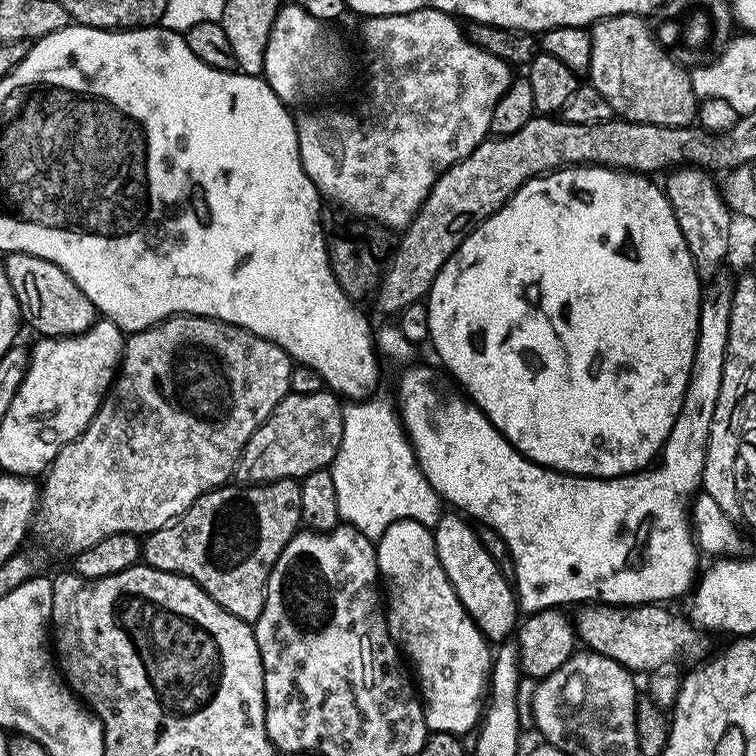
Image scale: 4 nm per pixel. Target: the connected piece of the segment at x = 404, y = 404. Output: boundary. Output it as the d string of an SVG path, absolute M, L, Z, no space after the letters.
M717 279L715 282L717 284L707 285L706 291L703 293L701 302L700 302L700 329L698 330L698 342L696 343L696 353L694 354L694 362L692 363L692 369L690 370L690 378L688 379L688 385L686 386L686 394L684 395L684 401L682 402L682 410L678 410L678 414L676 415L676 421L674 422L674 426L670 430L670 434L668 435L668 440L665 442L662 449L662 459L655 466L649 467L647 470L643 472L634 472L630 476L613 476L611 478L597 478L594 476L570 476L567 472L555 472L553 468L543 468L541 464L536 464L532 460L527 460L520 451L517 450L513 444L510 443L504 437L504 435L495 428L491 422L484 417L483 412L480 411L479 408L476 407L475 404L469 402L459 391L451 392L448 389L449 381L445 379L443 375L439 376L438 373L435 372L432 368L408 368L404 373L400 376L400 385L396 388L396 396L395 399L398 401L398 411L400 413L400 420L404 424L404 431L408 433L408 439L412 442L412 449L416 451L416 461L418 462L418 466L424 472L425 478L430 482L430 486L434 489L434 491L440 495L441 501L453 504L453 509L459 510L465 517L471 518L473 521L488 524L492 527L492 529L498 534L502 534L502 538L508 544L508 549L510 550L510 554L512 555L512 561L514 562L514 566L516 567L516 579L514 581L514 591L518 597L518 608L521 613L531 614L533 612L540 612L544 608L560 608L561 606L568 606L564 604L576 604L575 606L583 605L585 602L599 602L601 604L610 604L613 606L656 606L661 602L668 602L664 600L672 600L675 596L684 596L687 597L689 593L693 591L694 585L698 580L698 571L696 572L696 567L700 564L700 559L702 559L701 553L698 551L696 547L696 537L690 527L690 505L693 503L694 497L701 491L700 483L702 482L702 466L706 462L706 438L710 438L710 421L714 419L714 406L718 403L718 390L722 386L722 362L726 358L726 330L730 326L730 302L732 301L732 289L733 285L731 283L728 284L724 280Z

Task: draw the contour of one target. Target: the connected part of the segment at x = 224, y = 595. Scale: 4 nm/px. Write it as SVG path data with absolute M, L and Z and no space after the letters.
M275 480L269 484L232 487L221 486L202 494L165 528L147 533L142 540L142 560L149 568L177 572L187 580L194 581L207 596L218 602L218 606L234 614L234 618L255 625L264 609L264 590L268 586L268 576L284 547L301 527L300 485L294 480Z

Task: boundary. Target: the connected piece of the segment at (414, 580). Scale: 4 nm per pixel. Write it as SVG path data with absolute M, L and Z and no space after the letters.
M399 520L381 534L375 545L376 565L386 589L388 629L393 642L398 645L407 663L414 669L429 733L445 732L463 737L464 732L471 733L482 719L482 705L486 700L492 670L493 649L462 606L450 578L446 578L446 570L442 570L442 562L438 562L433 529L413 520Z

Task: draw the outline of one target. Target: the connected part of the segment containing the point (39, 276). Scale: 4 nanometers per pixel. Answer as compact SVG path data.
M10 252L3 257L2 266L20 307L21 321L40 332L36 334L44 338L77 336L96 323L98 313L94 302L90 302L90 298L78 290L75 282L62 269L54 266L54 262L46 262L46 258L25 252Z

